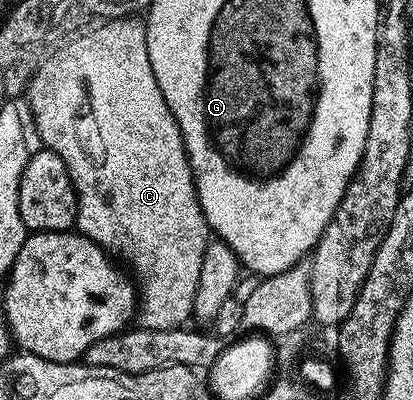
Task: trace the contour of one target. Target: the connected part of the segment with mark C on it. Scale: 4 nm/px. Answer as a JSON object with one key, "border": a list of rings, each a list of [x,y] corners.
{"border":[[[132,16],[103,20],[91,29],[72,37],[43,59],[26,88],[27,106],[43,141],[40,143],[57,152],[69,168],[79,198],[75,217],[78,233],[132,266],[137,283],[138,325],[144,330],[178,330],[192,321],[193,296],[197,296],[201,260],[205,260],[209,241],[209,227],[201,212],[181,128],[165,104],[165,96],[161,96],[157,76],[153,76],[146,25]]]}

